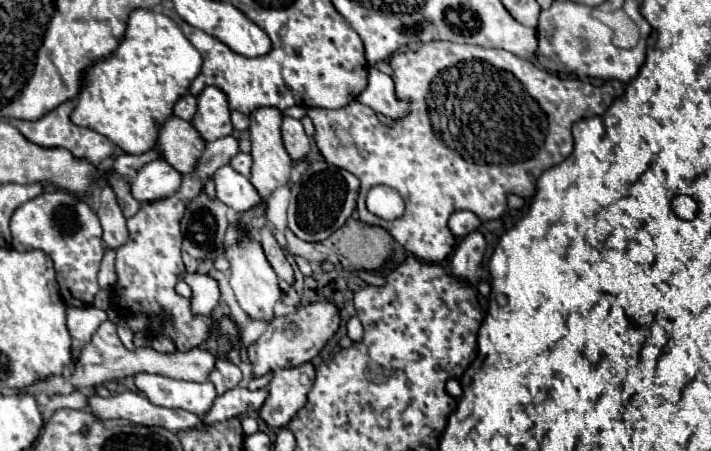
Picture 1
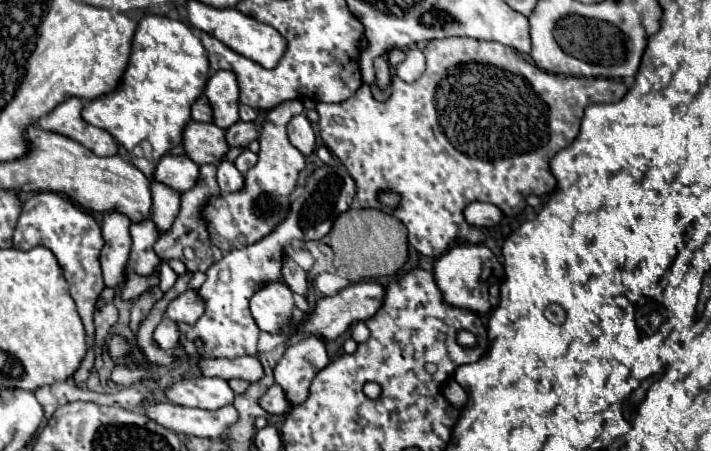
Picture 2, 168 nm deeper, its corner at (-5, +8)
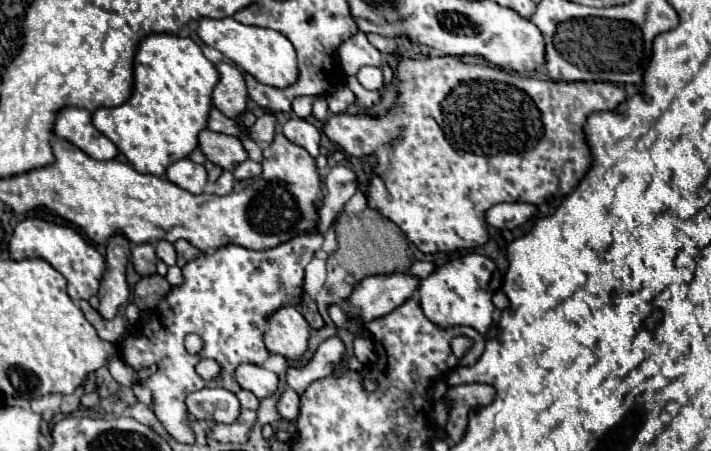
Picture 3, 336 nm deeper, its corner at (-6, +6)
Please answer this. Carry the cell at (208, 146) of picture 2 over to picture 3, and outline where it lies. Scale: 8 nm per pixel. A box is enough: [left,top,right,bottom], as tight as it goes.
[198,129,248,171]

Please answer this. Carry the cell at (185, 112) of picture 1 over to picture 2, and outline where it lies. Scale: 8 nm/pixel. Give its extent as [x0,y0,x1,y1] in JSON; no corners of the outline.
[193,95,213,123]

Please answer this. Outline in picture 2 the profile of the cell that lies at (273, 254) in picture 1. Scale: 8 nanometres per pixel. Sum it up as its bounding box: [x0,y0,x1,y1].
[283,255,309,297]

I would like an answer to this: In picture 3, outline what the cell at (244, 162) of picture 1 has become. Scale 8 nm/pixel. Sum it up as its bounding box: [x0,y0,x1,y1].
[234,159,262,179]

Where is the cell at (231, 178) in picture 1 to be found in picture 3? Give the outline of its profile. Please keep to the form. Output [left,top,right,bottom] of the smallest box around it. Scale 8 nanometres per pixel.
[214,171,234,195]

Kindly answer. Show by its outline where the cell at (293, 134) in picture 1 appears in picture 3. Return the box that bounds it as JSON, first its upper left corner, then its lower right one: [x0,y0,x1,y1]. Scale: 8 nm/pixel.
[282,119,320,157]

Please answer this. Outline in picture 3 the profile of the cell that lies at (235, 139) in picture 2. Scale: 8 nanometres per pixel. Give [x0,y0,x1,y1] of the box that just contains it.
[248,115,276,143]

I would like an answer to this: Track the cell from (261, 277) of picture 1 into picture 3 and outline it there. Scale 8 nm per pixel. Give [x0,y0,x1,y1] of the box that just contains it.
[264,305,308,359]

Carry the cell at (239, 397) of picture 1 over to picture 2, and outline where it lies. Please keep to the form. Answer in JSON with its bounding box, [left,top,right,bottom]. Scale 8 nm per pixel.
[261,383,291,415]

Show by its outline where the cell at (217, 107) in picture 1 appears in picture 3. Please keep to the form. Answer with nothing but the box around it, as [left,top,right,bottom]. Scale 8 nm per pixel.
[212,61,248,119]

